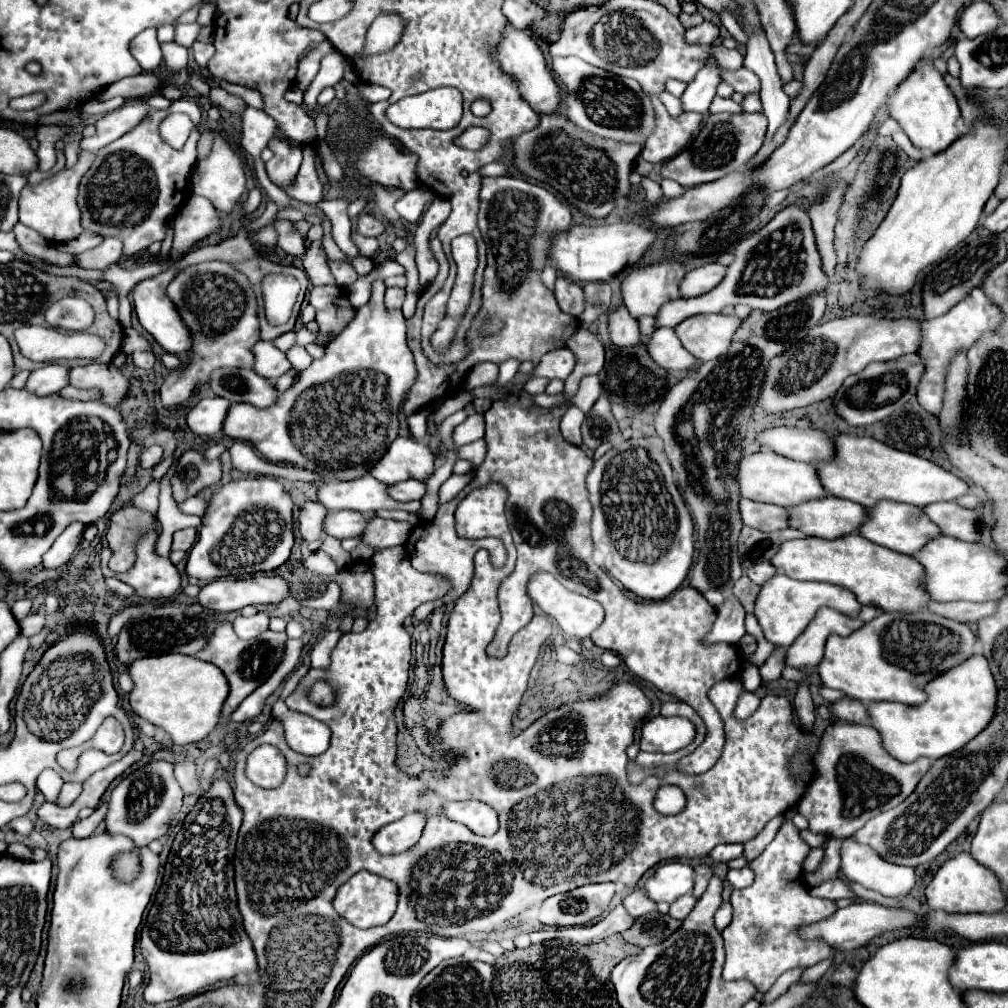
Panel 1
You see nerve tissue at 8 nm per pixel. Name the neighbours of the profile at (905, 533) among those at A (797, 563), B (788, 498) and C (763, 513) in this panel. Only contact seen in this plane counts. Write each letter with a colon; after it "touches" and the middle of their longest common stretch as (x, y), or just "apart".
A: touches (881, 545)
B: apart
C: apart

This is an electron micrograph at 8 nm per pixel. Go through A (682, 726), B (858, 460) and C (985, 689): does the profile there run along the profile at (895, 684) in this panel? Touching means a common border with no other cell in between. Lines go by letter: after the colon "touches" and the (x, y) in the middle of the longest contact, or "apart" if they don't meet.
A: apart
B: apart
C: touches (923, 687)

